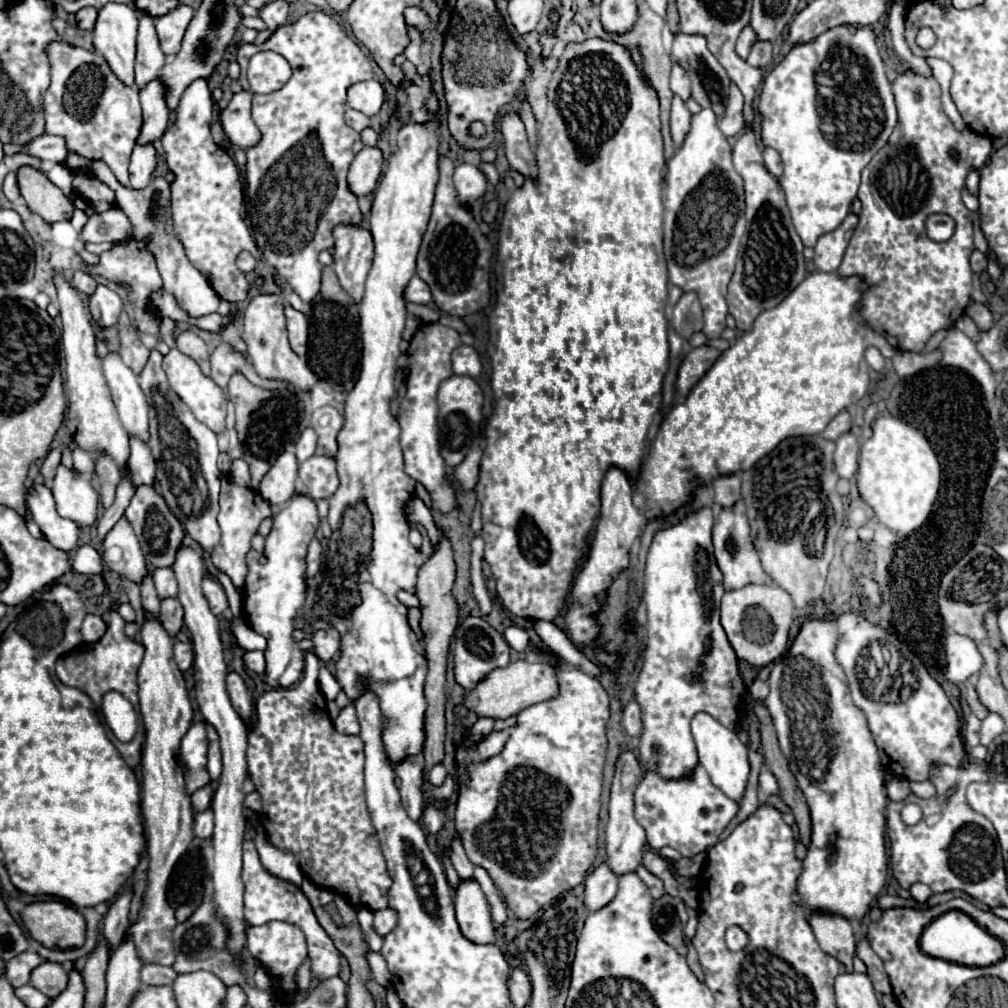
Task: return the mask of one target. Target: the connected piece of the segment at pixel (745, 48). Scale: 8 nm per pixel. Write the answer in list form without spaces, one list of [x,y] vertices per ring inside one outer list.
[[[746,26],[746,28],[742,30],[738,42],[736,42],[736,54],[738,54],[742,60],[746,60],[754,42],[756,42],[756,40],[754,40],[754,32],[750,32],[750,26]]]

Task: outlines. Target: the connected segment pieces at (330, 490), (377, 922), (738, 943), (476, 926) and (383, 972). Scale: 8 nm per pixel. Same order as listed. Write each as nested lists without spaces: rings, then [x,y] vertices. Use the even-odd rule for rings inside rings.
[[[312,456],[300,466],[302,490],[314,500],[330,498],[338,490],[336,460],[328,456]]]
[[[386,908],[382,912],[376,912],[374,914],[374,930],[378,936],[386,936],[396,924],[396,916],[394,916],[394,910]]]
[[[730,926],[730,928],[726,930],[726,946],[728,946],[732,952],[744,950],[744,948],[748,946],[748,942],[750,942],[750,938],[748,938],[748,934],[746,934],[740,926]]]
[[[474,878],[460,880],[456,886],[456,920],[462,928],[462,934],[476,944],[496,942],[494,926],[490,918],[490,906],[480,884]]]
[[[368,952],[368,964],[370,964],[370,972],[372,972],[372,978],[380,984],[380,986],[390,986],[390,972],[388,972],[388,966],[386,966],[386,960],[376,954],[376,952]]]

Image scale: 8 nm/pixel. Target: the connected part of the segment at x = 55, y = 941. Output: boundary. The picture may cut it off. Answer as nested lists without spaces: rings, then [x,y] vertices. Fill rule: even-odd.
[[[32,902],[20,912],[30,936],[46,948],[80,948],[86,938],[84,918],[66,902]]]

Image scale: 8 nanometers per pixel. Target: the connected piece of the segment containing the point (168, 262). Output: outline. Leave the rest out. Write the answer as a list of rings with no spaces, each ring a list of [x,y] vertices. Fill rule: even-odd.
[[[94,160],[92,162],[92,172],[104,182],[108,184],[114,192],[116,192],[116,206],[128,216],[128,220],[132,222],[134,228],[134,236],[150,236],[150,250],[154,252],[156,260],[158,260],[158,270],[162,274],[164,280],[164,290],[168,294],[172,294],[180,308],[192,316],[192,318],[200,318],[206,314],[212,314],[218,310],[218,294],[216,290],[208,284],[206,276],[202,276],[186,258],[182,244],[176,240],[176,234],[172,230],[172,214],[170,214],[170,184],[166,182],[166,178],[152,178],[150,184],[142,190],[136,188],[128,188],[122,186],[118,182],[118,178],[112,174],[112,170],[106,166],[106,162],[102,160]]]

